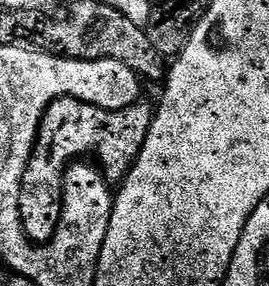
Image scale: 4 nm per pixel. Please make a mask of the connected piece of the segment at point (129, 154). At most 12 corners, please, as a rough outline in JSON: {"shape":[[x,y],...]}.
{"shape":[[67,98],[49,105],[32,178],[48,154],[98,153],[123,182],[146,144],[153,113],[108,114]]}

